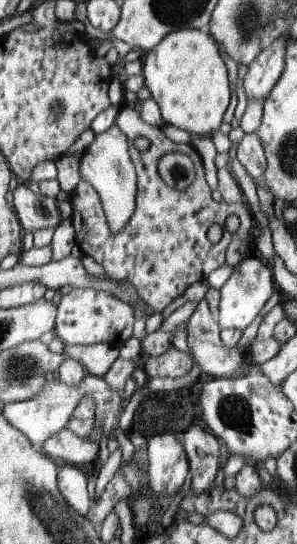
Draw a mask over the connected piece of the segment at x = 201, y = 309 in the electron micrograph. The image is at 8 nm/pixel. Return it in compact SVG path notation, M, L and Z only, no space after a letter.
M206 299L198 302L197 308L184 326L188 333L188 347L190 347L187 349L187 353L191 356L193 363L200 366L202 372L224 378L246 375L243 371L246 363L245 352L239 351L237 347L226 347L221 342L221 328L219 323L214 320L214 315L212 315Z

